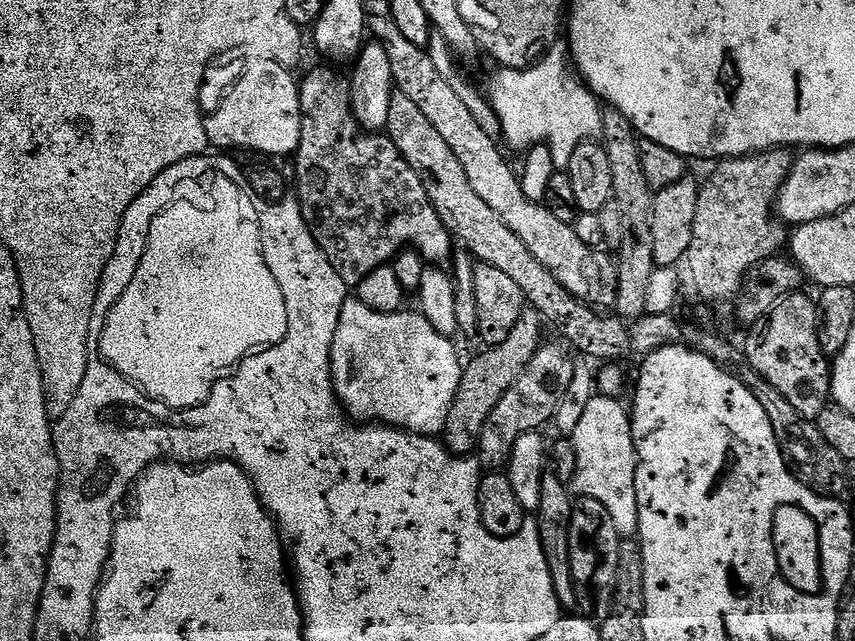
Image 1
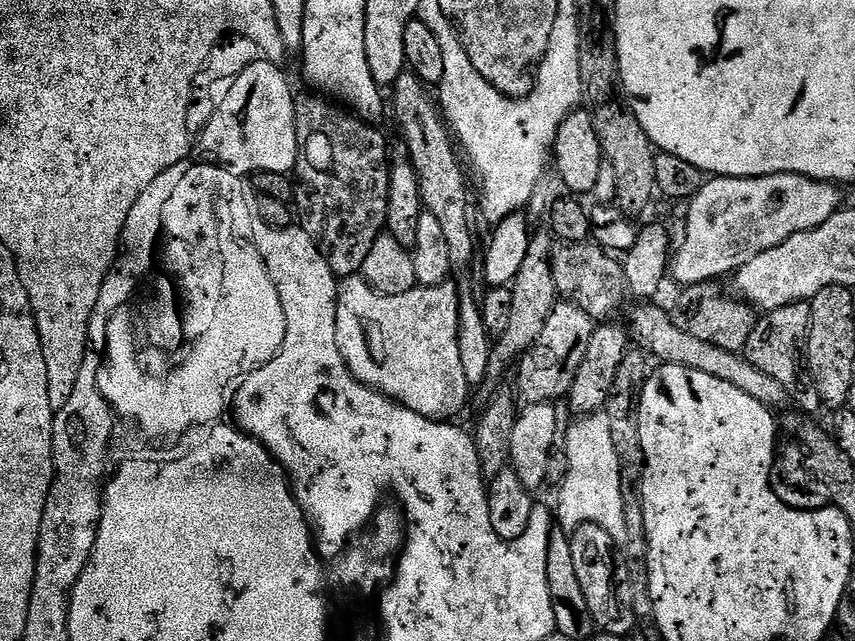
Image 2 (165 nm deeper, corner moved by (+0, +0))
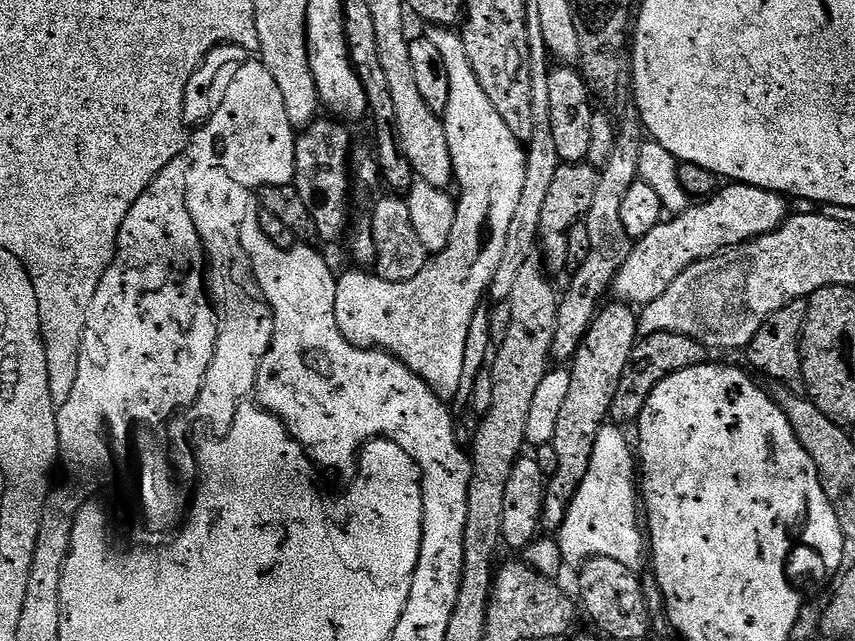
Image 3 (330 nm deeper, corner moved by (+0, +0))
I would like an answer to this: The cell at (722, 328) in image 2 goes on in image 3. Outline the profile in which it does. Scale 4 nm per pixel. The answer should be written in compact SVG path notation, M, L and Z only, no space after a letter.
M659 332L637 339L634 350L630 354L630 362L626 362L626 370L622 370L622 382L618 382L618 391L614 394L610 413L611 423L617 426L635 425L640 419L646 398L650 398L658 382L665 380L669 372L681 372L705 363L709 356L709 349L703 344L682 334Z

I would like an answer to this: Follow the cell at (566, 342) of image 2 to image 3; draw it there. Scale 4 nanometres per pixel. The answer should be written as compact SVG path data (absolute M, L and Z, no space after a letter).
M629 110L615 125L616 141L613 154L604 168L599 169L598 190L594 190L594 202L590 205L588 215L583 223L590 230L590 254L586 254L586 262L571 273L572 281L568 289L563 289L558 303L558 322L554 330L551 359L556 362L568 362L575 356L578 346L584 341L592 319L601 307L604 295L609 295L615 285L616 275L632 252L633 239L626 234L626 226L622 226L622 198L626 198L626 190L639 177L639 151L646 141L644 123L635 111Z

